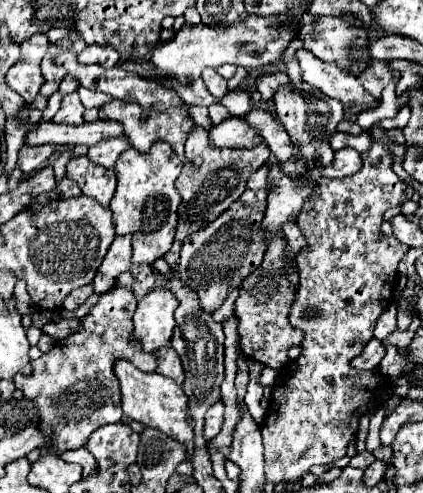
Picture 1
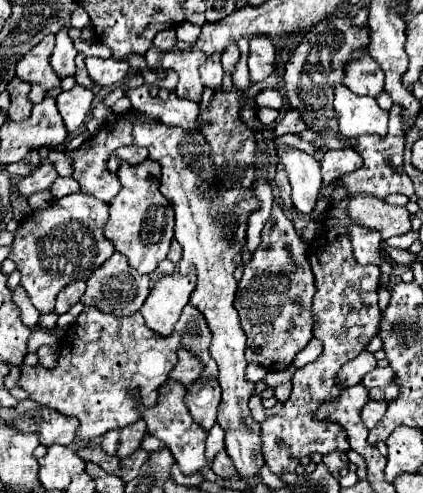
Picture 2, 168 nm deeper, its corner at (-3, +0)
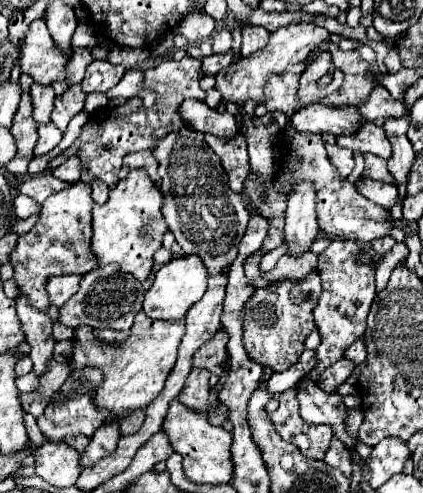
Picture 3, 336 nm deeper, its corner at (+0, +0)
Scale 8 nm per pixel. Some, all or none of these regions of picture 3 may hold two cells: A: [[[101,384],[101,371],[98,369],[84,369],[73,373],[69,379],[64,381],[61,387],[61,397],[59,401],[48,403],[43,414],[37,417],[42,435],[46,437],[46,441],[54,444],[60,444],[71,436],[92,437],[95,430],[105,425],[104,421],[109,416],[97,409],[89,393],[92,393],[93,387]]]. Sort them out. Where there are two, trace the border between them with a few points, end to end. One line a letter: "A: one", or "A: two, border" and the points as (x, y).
A: one

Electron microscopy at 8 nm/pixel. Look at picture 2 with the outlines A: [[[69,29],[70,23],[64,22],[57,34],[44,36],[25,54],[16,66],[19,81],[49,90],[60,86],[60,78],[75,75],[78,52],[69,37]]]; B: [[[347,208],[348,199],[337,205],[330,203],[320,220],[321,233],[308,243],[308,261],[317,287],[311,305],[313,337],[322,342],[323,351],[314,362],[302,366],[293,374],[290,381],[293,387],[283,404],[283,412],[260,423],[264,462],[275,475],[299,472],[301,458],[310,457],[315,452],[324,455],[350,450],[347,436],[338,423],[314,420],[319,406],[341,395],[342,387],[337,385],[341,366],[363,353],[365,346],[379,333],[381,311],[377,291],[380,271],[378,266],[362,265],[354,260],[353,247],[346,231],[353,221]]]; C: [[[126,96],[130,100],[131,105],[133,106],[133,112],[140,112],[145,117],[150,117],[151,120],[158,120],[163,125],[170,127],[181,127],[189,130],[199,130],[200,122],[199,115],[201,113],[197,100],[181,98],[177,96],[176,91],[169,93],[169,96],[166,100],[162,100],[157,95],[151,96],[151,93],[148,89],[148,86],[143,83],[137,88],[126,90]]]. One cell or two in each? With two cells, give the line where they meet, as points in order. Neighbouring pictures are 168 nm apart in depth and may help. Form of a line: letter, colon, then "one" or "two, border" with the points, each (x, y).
A: two, border (55, 35), (54, 46), (49, 60), (50, 66), (59, 79)
B: one
C: one

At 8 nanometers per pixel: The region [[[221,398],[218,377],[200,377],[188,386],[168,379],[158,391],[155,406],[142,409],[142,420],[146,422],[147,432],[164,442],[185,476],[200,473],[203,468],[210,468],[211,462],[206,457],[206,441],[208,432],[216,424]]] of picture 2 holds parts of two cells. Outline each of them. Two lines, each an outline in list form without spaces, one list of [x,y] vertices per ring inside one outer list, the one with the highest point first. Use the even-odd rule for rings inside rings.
[[[218,377],[197,378],[186,386],[185,405],[194,422],[208,433],[216,424],[217,410],[222,398]]]
[[[168,379],[158,391],[158,400],[152,408],[142,409],[142,420],[146,422],[147,432],[164,442],[185,476],[200,473],[203,468],[210,468],[211,462],[206,457],[208,433],[197,422],[185,405],[186,386]]]

